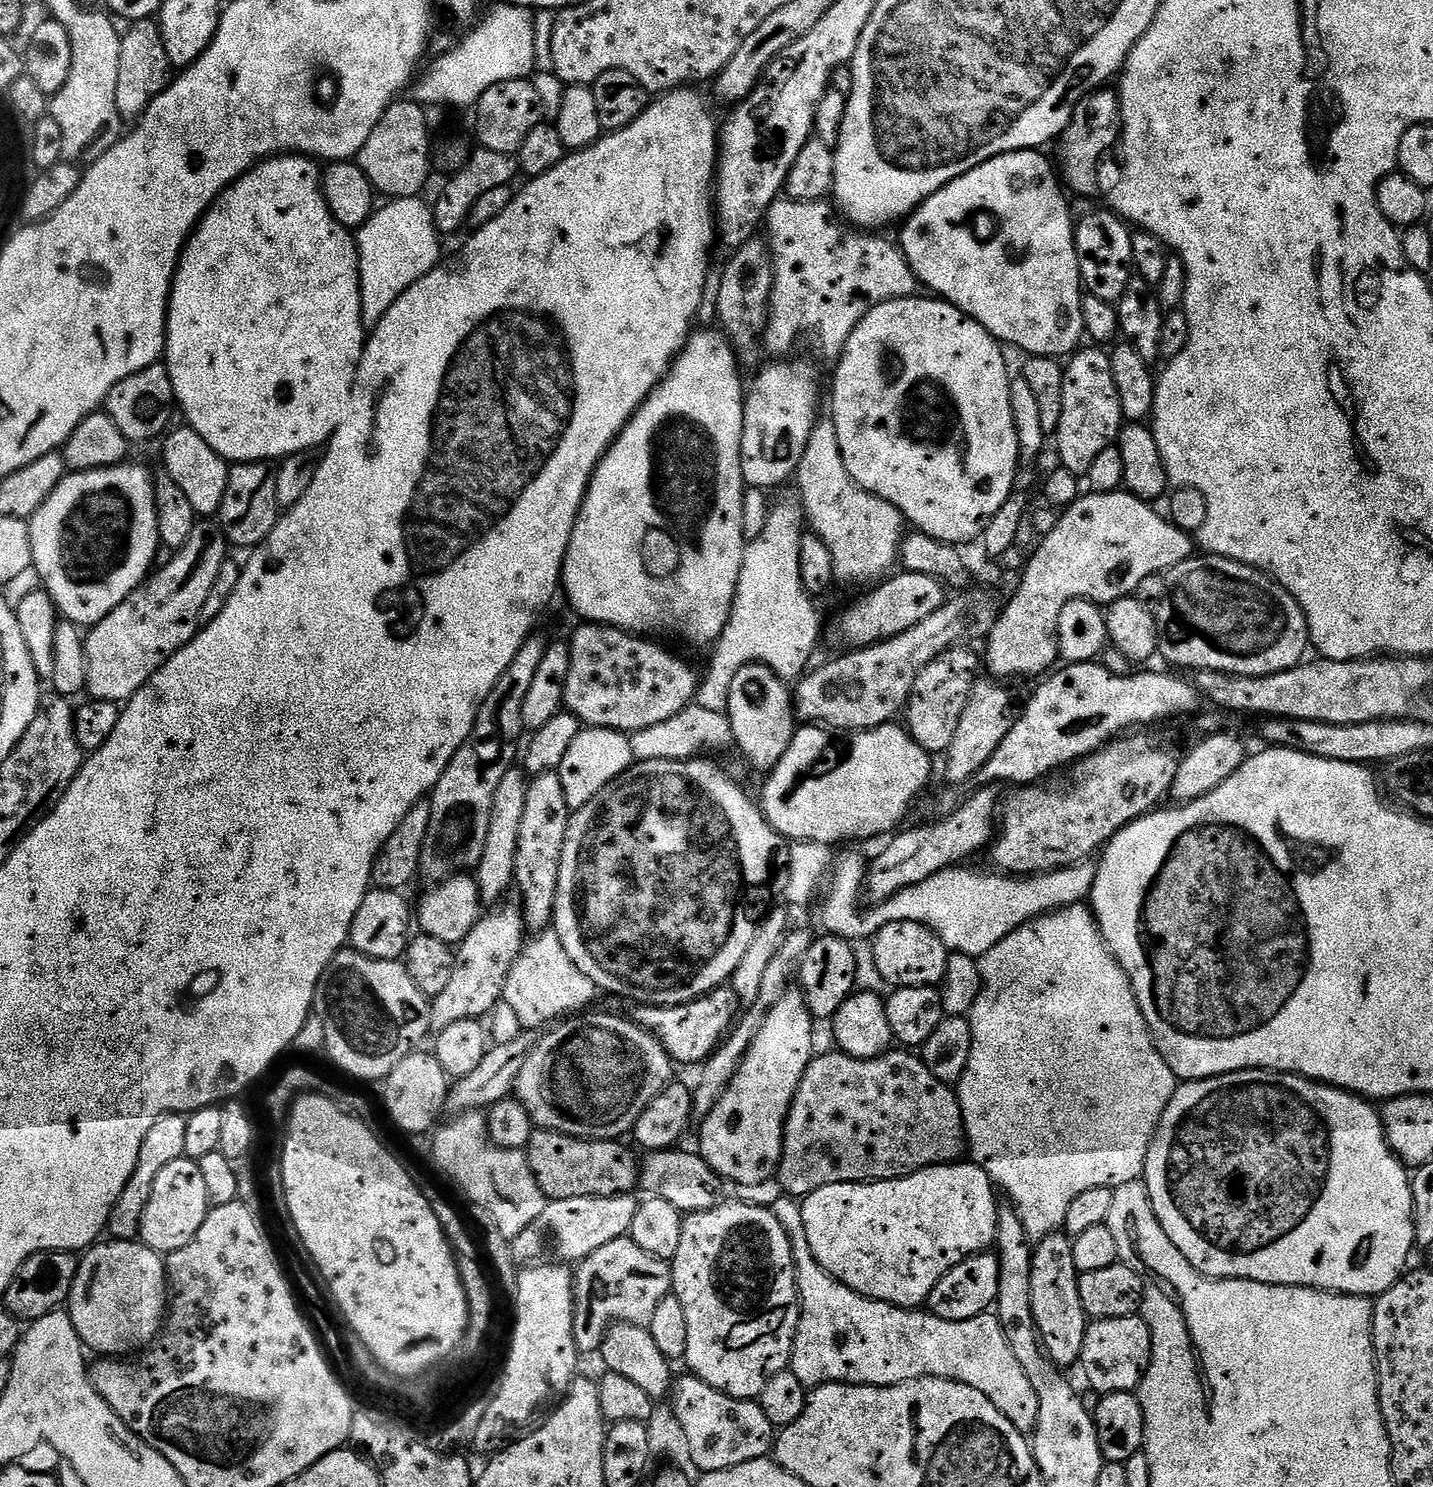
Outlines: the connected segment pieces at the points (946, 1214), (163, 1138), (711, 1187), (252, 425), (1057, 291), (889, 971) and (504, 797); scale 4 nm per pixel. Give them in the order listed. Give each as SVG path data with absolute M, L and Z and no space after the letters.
M953 1162L919 1168L901 1180L822 1186L803 1197L800 1209L802 1226L806 1226L806 1242L810 1242L810 1250L822 1270L866 1298L893 1304L896 1308L916 1310L951 1268L995 1245L996 1196L997 1189L986 1170L971 1162Z
M167 1112L150 1126L146 1134L146 1142L142 1142L142 1154L138 1154L138 1166L134 1166L134 1174L130 1174L130 1182L126 1182L126 1190L122 1190L122 1198L114 1206L108 1219L107 1235L114 1240L139 1241L142 1230L142 1214L146 1214L146 1205L150 1203L150 1190L154 1190L154 1178L166 1165L175 1160L185 1159L186 1122L188 1116L183 1112Z
M682 1148L662 1152L650 1152L640 1165L639 1183L644 1184L649 1197L670 1202L682 1214L701 1212L723 1203L724 1180L695 1151L684 1152Z
M281 154L273 156L271 160L261 160L255 168L230 184L205 212L184 246L180 266L172 279L172 295L168 297L166 363L179 415L181 412L188 419L185 420L187 427L206 438L206 446L210 446L210 450L214 450L223 460L237 464L280 462L287 456L319 449L327 445L338 430L342 418L346 418L365 343L366 329L362 322L360 297L360 255L356 249L356 237L349 229L342 227L338 218L334 218L326 202L321 165L315 159L299 154Z
M1025 150L1022 152L1007 152L1001 156L990 158L974 170L954 178L942 190L935 192L930 198L926 198L914 209L911 216L903 221L904 229L900 232L898 247L908 260L912 273L917 281L929 288L929 293L935 294L939 299L946 300L958 310L962 310L970 318L977 322L990 333L1001 345L1013 344L1021 348L1028 356L1055 356L1057 358L1071 357L1072 353L1081 347L1085 339L1084 318L1082 316L1082 302L1086 295L1080 278L1078 266L1078 250L1076 249L1076 224L1072 212L1068 209L1069 197L1061 185L1061 179L1053 161L1044 157L1040 150Z
M909 920L890 922L890 926L882 926L876 931L876 935L871 937L871 944L872 964L876 967L877 974L889 984L889 989L943 985L950 953L938 934L926 926Z
M513 766L502 778L502 782L498 782L498 790L494 793L494 810L490 810L490 834L486 834L486 850L482 850L480 864L474 870L481 901L503 901L508 887L513 887L518 858L518 830L522 827L522 814L526 811L528 781L529 777L523 767Z

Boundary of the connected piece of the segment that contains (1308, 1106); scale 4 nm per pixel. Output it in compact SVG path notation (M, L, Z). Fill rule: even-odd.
M1243 1068L1240 1072L1207 1076L1204 1080L1189 1080L1181 1083L1170 1098L1160 1119L1160 1124L1152 1136L1152 1145L1146 1154L1142 1179L1144 1185L1148 1187L1154 1214L1158 1218L1158 1222L1162 1222L1162 1230L1166 1230L1166 1238L1170 1238L1170 1242L1174 1242L1174 1246L1178 1246L1178 1250L1186 1258L1186 1262L1190 1262L1190 1266L1194 1266L1194 1270L1198 1270L1212 1280L1253 1280L1263 1284L1281 1284L1295 1288L1321 1288L1323 1292L1341 1292L1347 1296L1375 1298L1381 1296L1386 1290L1390 1290L1390 1286L1394 1286L1396 1281L1405 1275L1406 1269L1409 1267L1409 1265L1407 1266L1408 1255L1416 1248L1414 1218L1412 1217L1412 1178L1409 1169L1394 1155L1392 1147L1388 1145L1388 1140L1384 1136L1384 1121L1381 1120L1379 1111L1365 1097L1346 1092L1342 1088L1333 1088L1330 1084L1309 1080L1307 1076L1294 1076L1290 1072L1272 1072L1268 1068Z

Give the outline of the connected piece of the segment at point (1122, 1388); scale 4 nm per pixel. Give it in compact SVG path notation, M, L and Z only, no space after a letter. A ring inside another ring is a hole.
M1143 1315L1127 1316L1126 1318L1106 1318L1092 1320L1084 1335L1082 1354L1078 1361L1079 1367L1084 1367L1084 1376L1090 1387L1100 1396L1109 1396L1119 1392L1136 1392L1142 1378L1152 1361L1152 1335L1150 1326L1144 1321Z

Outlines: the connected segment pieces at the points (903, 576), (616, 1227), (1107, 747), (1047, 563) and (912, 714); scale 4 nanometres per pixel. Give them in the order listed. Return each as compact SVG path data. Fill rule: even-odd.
M900 570L876 587L880 586L854 601L840 616L840 636L849 649L868 648L902 634L902 630L910 630L910 626L918 626L918 622L941 608L946 599L945 585L926 574Z
M629 1194L626 1196L587 1196L586 1198L566 1198L565 1200L548 1200L545 1203L542 1214L538 1214L538 1218L534 1218L534 1222L530 1226L526 1226L526 1230L522 1230L522 1234L511 1237L512 1253L517 1262L579 1262L585 1260L590 1254L594 1254L594 1250L602 1250L602 1246L606 1246L606 1242L614 1242L618 1238L628 1236L632 1230L634 1222L634 1214L638 1207L638 1200L635 1200L635 1195Z
M1136 730L1113 740L1111 744L1105 744L1083 760L1075 761L1067 769L1068 776L1056 774L1043 782L1009 791L1012 793L1009 796L1007 793L1002 804L998 835L990 845L992 860L1000 867L997 869L1004 874L1030 876L1069 868L1071 864L1083 864L1092 858L1088 856L1095 857L1127 824L1153 811L1161 803L1159 800L1171 793L1180 760L1164 745L1163 738L1152 732L1155 731Z
M1127 490L1089 491L1087 495L1081 495L1065 507L1061 511L1058 526L1054 526L1054 530L1050 530L1050 534L1046 534L1035 545L1031 553L1033 556L1027 557L1023 573L1019 577L1021 580L1016 593L1006 600L998 622L994 622L994 630L986 637L986 668L993 672L989 672L993 677L1001 681L1012 682L1008 680L1015 676L1043 677L1053 667L1051 664L1060 660L1058 618L1066 602L1091 600L1101 606L1113 604L1124 596L1133 595L1144 579L1167 573L1174 566L1193 559L1193 537L1173 524L1167 515L1159 516L1149 501L1141 500Z
M957 646L943 652L934 662L926 665L914 682L914 690L906 709L906 727L914 742L918 742L918 746L922 746L930 754L947 753L950 742L954 742L962 710L966 710L966 702L977 682L976 671L982 668L982 660L968 648L971 647Z

